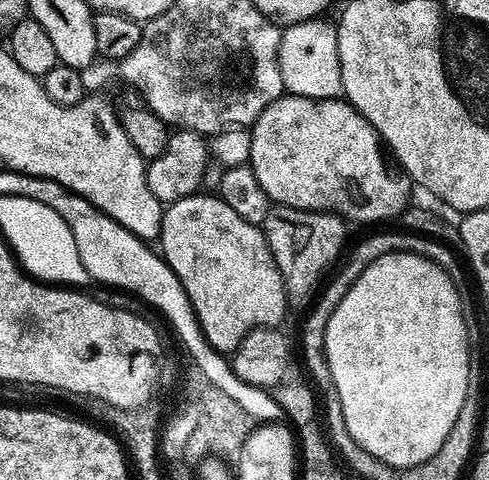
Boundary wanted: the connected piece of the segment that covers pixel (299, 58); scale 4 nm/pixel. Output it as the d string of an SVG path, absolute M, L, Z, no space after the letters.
M326 18L305 20L283 27L278 65L283 89L289 95L317 100L333 100L343 95L338 30L333 23L329 24Z

